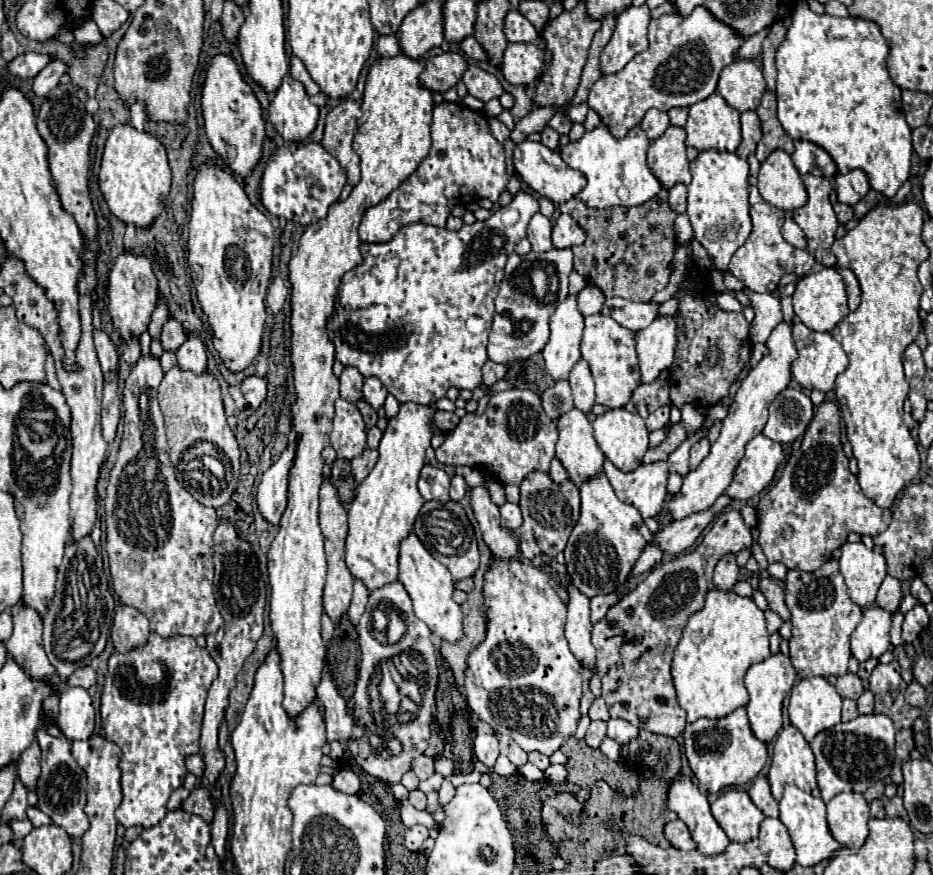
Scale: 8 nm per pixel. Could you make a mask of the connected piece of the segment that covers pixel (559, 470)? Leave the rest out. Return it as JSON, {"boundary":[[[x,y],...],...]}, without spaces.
{"boundary":[[[553,458],[551,460],[551,468],[549,468],[549,476],[555,480],[555,482],[565,482],[569,476],[567,476],[567,470],[563,468],[563,464],[559,462],[559,458]]]}

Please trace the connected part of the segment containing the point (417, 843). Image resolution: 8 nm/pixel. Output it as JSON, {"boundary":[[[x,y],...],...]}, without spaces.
{"boundary":[[[411,826],[405,834],[405,846],[413,852],[417,852],[421,848],[421,844],[431,836],[427,826]]]}

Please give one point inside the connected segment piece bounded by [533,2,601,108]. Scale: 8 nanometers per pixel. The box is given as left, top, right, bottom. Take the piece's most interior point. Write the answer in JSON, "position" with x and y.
{"position":[568,37]}

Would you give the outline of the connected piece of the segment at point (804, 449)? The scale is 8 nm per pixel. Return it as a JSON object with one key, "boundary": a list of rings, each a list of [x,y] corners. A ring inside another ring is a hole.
{"boundary":[[[823,402],[817,410],[815,416],[803,436],[801,446],[789,456],[787,464],[783,466],[781,478],[771,486],[767,494],[761,496],[757,508],[757,526],[759,526],[759,544],[767,556],[769,562],[781,562],[789,570],[799,568],[805,572],[815,572],[819,570],[831,556],[833,552],[845,544],[847,534],[857,532],[857,534],[867,534],[867,536],[877,536],[887,526],[891,524],[891,510],[879,508],[873,504],[869,498],[859,488],[857,478],[849,472],[849,462],[841,446],[841,412],[837,404],[833,402]]]}

